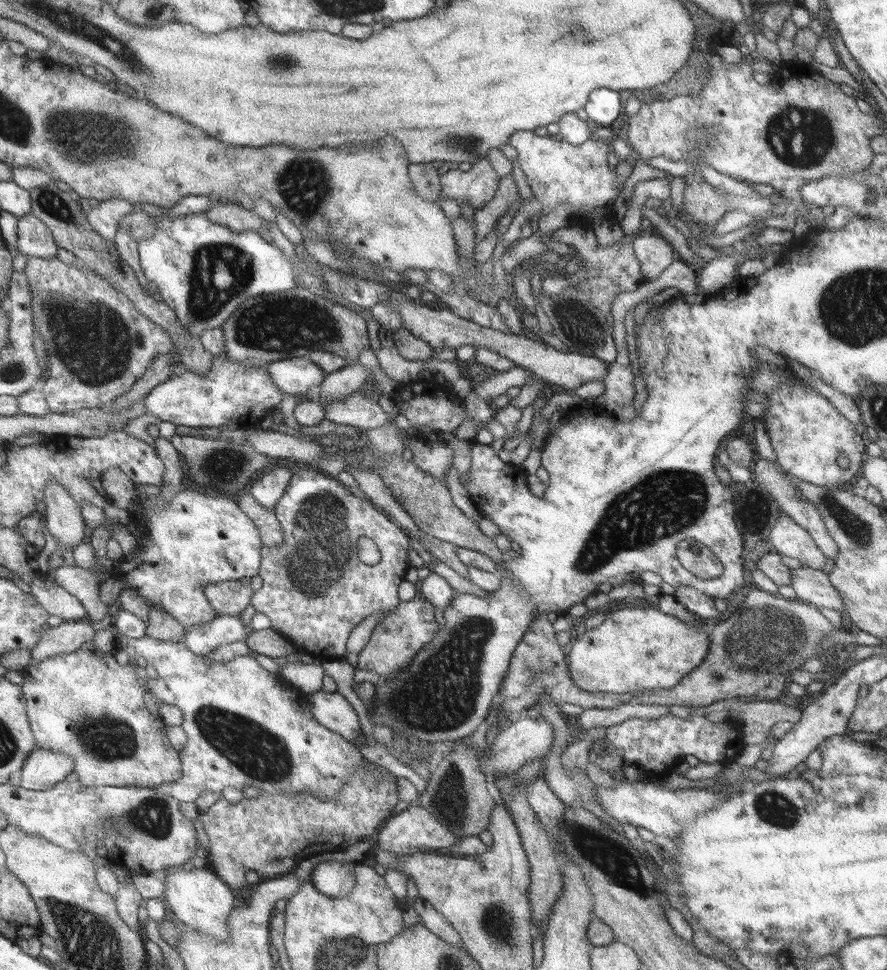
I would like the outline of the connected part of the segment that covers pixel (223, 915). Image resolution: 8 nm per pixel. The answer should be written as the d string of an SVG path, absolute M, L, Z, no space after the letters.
M178 866L170 867L170 872L166 873L162 879L166 887L162 898L168 903L168 907L171 909L172 914L181 920L186 928L216 937L216 939L220 939L220 941L228 941L228 939L230 939L230 932L228 932L228 916L231 915L231 912L235 911L237 896L232 888L230 888L217 873L210 869L196 867L186 871L184 867Z

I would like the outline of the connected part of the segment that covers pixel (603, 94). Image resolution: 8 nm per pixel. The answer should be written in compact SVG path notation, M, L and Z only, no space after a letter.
M597 89L591 92L591 101L585 109L590 120L602 126L610 126L620 116L622 93L610 89Z

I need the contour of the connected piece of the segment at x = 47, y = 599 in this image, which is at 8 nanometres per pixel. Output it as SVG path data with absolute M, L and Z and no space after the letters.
M45 574L30 582L31 594L38 604L52 616L58 616L65 621L78 621L87 618L87 610L78 598L58 586L53 579Z

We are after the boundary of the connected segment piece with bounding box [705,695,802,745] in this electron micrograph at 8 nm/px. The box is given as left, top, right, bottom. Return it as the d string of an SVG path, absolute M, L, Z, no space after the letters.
M763 696L723 700L707 705L706 716L712 721L724 722L726 718L734 719L738 714L743 726L741 732L745 745L763 743L770 735L771 728L779 722L796 724L802 716L798 706L782 700L768 700Z

